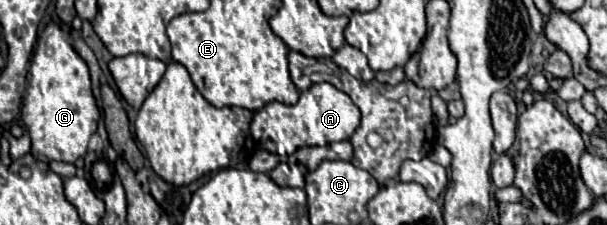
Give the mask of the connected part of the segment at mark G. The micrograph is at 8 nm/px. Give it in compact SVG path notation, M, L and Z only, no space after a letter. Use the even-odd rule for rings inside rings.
M49 23L37 39L31 67L29 67L29 83L27 83L27 91L23 97L21 115L23 115L25 129L31 137L31 155L35 159L41 159L43 163L49 163L49 161L75 163L79 157L85 157L89 139L97 131L97 123L99 123L101 115L99 115L97 103L91 93L87 63L75 53L75 49L69 45L65 33L61 31L61 27L57 23Z

